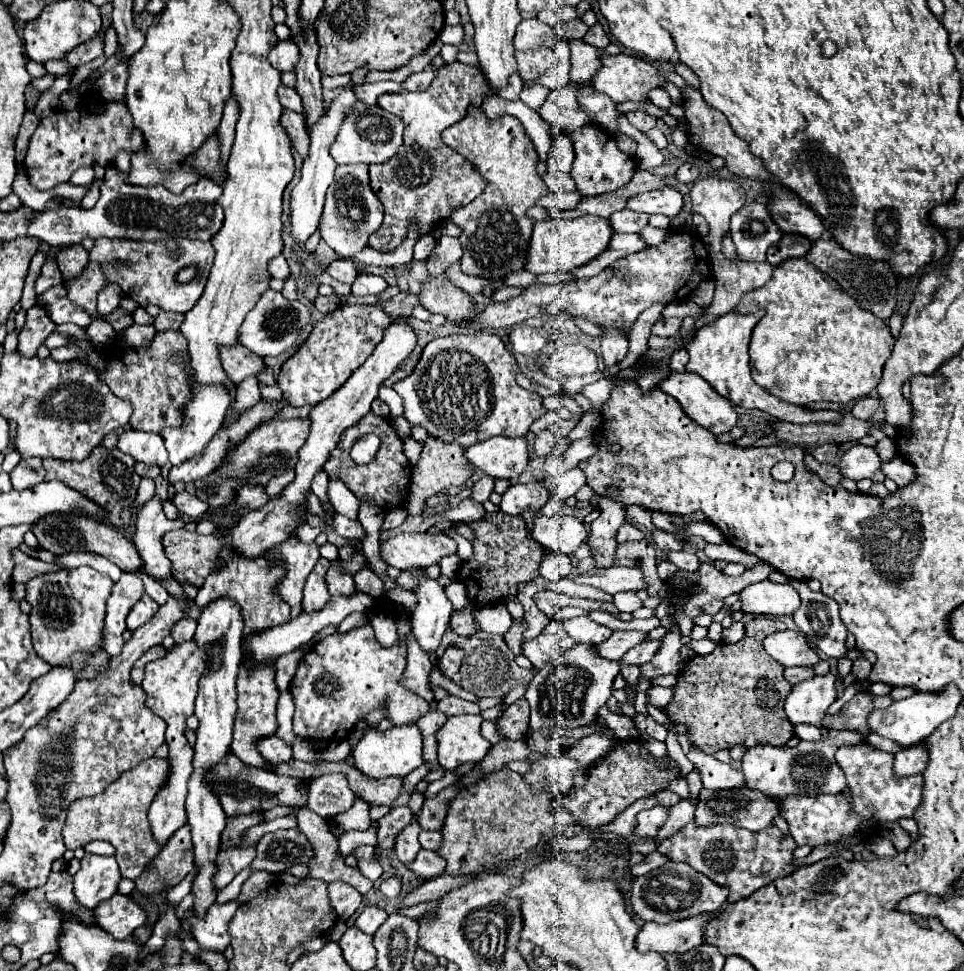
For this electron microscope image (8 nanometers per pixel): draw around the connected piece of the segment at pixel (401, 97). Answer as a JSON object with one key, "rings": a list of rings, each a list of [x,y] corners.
{"rings":[[[452,62],[442,66],[432,84],[422,92],[382,94],[378,98],[378,106],[402,118],[404,144],[390,162],[368,166],[370,188],[378,194],[378,200],[384,206],[384,222],[370,236],[372,248],[392,252],[404,242],[410,222],[416,222],[418,234],[424,236],[434,226],[448,220],[456,208],[470,204],[484,192],[486,180],[480,176],[476,166],[472,166],[464,156],[458,156],[452,148],[444,146],[440,134],[462,120],[468,106],[480,106],[486,94],[490,94],[490,84],[486,84],[486,76],[480,66]]]}

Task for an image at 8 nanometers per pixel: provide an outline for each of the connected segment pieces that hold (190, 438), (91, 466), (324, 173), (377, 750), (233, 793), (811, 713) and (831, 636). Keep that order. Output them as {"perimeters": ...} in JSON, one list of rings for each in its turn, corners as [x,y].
{"perimeters":[[[[176,354],[172,362],[178,362],[186,370],[186,380],[190,380],[190,398],[186,400],[186,406],[182,406],[182,424],[166,426],[166,430],[160,430],[160,436],[164,438],[166,450],[170,454],[170,464],[182,464],[200,454],[222,426],[222,418],[230,406],[230,394],[226,394],[226,386],[198,386],[194,382],[194,370],[188,362],[188,354]]],[[[96,446],[92,454],[82,462],[44,458],[44,468],[46,468],[46,480],[60,480],[72,490],[78,490],[84,498],[98,502],[98,506],[106,506],[106,510],[110,510],[110,518],[106,518],[106,524],[112,524],[118,530],[122,530],[124,520],[120,518],[120,512],[134,506],[136,490],[140,484],[140,476],[134,472],[134,458],[120,452],[118,448],[108,450],[104,446]]],[[[348,86],[340,92],[340,96],[334,100],[334,104],[326,110],[326,116],[322,116],[318,120],[318,124],[310,128],[310,140],[312,140],[310,142],[310,154],[306,156],[306,160],[302,164],[302,178],[294,186],[292,198],[290,198],[290,222],[292,222],[290,234],[294,238],[294,244],[304,244],[316,232],[316,228],[320,224],[322,208],[324,208],[324,194],[326,194],[326,188],[330,186],[330,182],[334,180],[334,168],[336,168],[336,162],[328,154],[328,146],[334,140],[338,126],[346,116],[344,112],[354,104],[356,104],[356,96],[354,96],[354,90]]],[[[416,724],[394,726],[390,730],[368,730],[352,748],[354,766],[368,778],[406,776],[422,764],[422,734]]],[[[232,752],[226,756],[226,762],[218,762],[214,770],[210,770],[210,786],[214,786],[214,794],[222,802],[222,810],[226,816],[248,814],[254,810],[270,810],[274,806],[304,806],[308,800],[308,788],[298,778],[280,776],[268,770],[256,770],[252,766],[244,766]]],[[[828,672],[824,676],[814,676],[798,686],[792,686],[792,692],[786,698],[784,710],[792,724],[814,724],[820,729],[822,736],[829,730],[822,726],[822,718],[828,706],[836,700],[838,676]]],[[[832,598],[824,602],[802,600],[802,606],[792,614],[796,626],[806,640],[816,646],[828,658],[842,658],[848,654],[846,648],[846,626],[838,616],[838,604]]]]}

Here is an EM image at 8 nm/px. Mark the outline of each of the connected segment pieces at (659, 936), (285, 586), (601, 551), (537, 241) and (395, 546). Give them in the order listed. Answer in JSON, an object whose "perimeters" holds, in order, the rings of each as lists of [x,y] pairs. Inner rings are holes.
{"perimeters":[[[[696,916],[680,922],[656,924],[646,922],[636,938],[638,952],[658,952],[658,954],[686,954],[702,944],[702,928],[712,916]]],[[[290,534],[286,542],[280,542],[268,554],[270,564],[284,568],[284,578],[276,586],[276,594],[290,604],[292,618],[302,612],[302,588],[318,558],[318,544],[304,544],[296,534]]],[[[614,496],[600,498],[602,512],[590,524],[590,536],[586,544],[592,548],[592,558],[596,560],[594,568],[612,568],[616,556],[616,530],[626,522],[626,506]]],[[[580,216],[576,220],[544,220],[534,224],[534,232],[530,238],[530,250],[526,254],[526,270],[532,274],[546,274],[546,272],[570,272],[592,258],[596,258],[602,250],[606,250],[612,228],[604,218],[590,218]]],[[[398,534],[380,542],[380,558],[398,570],[432,566],[442,556],[456,552],[456,542],[446,534]]]]}

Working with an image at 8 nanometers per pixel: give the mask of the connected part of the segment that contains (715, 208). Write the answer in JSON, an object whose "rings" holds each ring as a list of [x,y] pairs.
{"rings":[[[708,176],[694,182],[690,198],[692,210],[702,214],[710,224],[710,234],[704,238],[704,244],[710,252],[718,252],[732,214],[736,214],[742,204],[746,204],[744,188],[734,180]]]}

